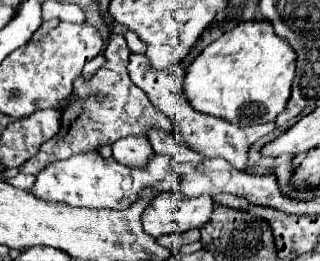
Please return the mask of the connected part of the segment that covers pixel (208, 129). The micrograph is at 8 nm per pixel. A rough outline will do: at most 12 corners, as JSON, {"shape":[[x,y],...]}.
{"shape":[[180,105],[184,145],[246,167],[248,147],[276,123],[236,127]]}

